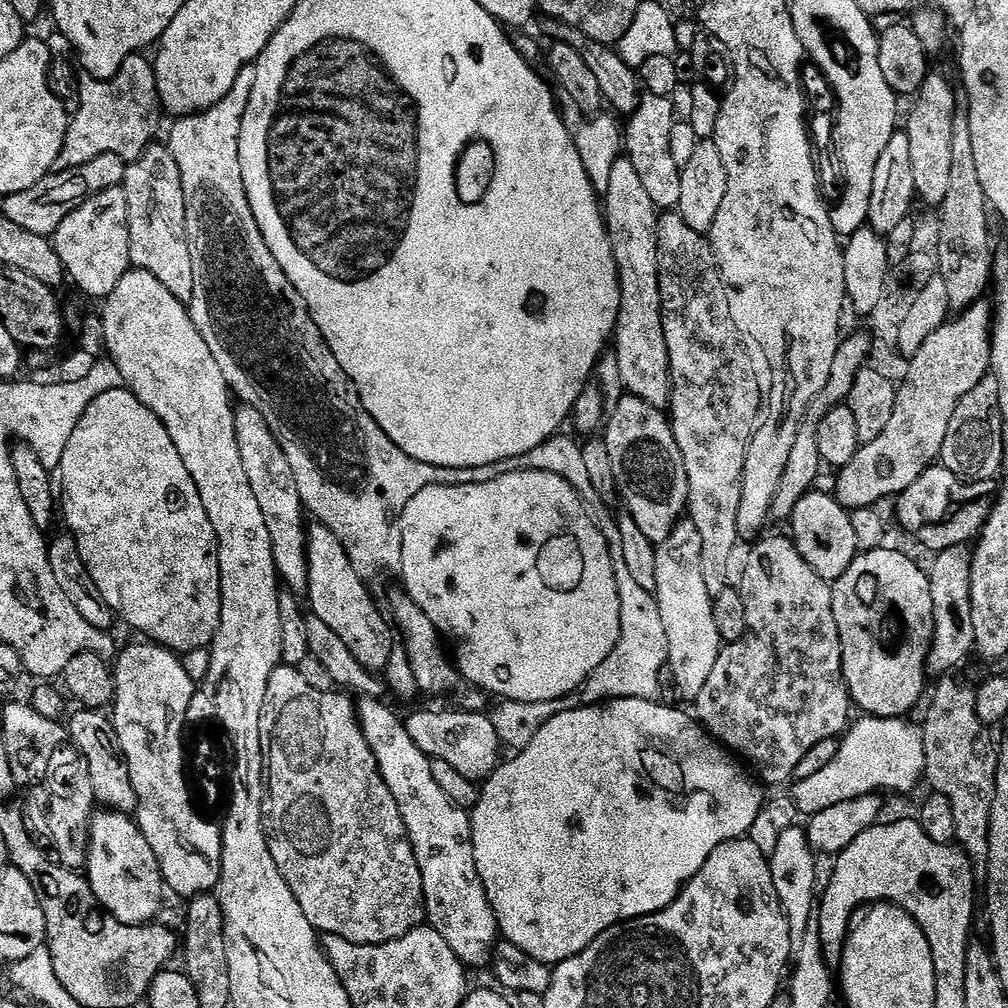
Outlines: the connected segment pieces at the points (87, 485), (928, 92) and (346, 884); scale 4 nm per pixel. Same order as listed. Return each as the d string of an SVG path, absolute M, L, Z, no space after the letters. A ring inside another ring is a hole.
M127 388L110 390L109 393L102 394L91 402L90 408L86 410L82 420L78 423L78 428L74 430L74 434L70 436L70 440L66 443L66 452L62 456L62 462L58 469L58 500L62 505L62 520L68 523L67 531L78 542L78 554L82 554L82 562L86 566L86 570L90 570L90 578L94 578L94 586L98 586L98 590L102 590L102 598L106 598L106 602L112 607L113 613L117 617L120 616L133 628L136 632L141 632L141 637L147 638L151 643L160 645L161 648L169 648L171 652L177 654L185 654L184 652L196 652L199 648L207 649L211 645L212 640L218 634L218 626L222 618L222 590L220 589L220 563L218 562L218 538L214 534L214 526L210 526L210 514L206 514L206 506L202 506L202 494L198 494L198 486L194 486L194 478L190 478L190 470L186 470L186 462L182 462L182 454L178 454L178 450L174 446L174 442L170 438L170 434L166 430L166 426L162 426L162 422L156 415L146 406L142 406L142 402L138 402L138 398L133 392L129 392Z
M929 74L922 82L922 86L911 104L912 113L908 116L906 131L910 138L910 167L914 169L914 190L921 201L924 199L926 203L932 204L932 206L939 206L946 198L946 190L950 186L950 146L954 138L956 92L946 77Z
M281 666L274 670L274 674L270 674L260 719L260 737L264 743L264 759L266 761L264 837L282 878L286 878L286 886L290 886L294 898L298 898L298 906L302 906L302 914L306 914L306 918L317 933L346 938L355 944L385 944L391 940L402 938L410 930L419 928L425 923L422 870L418 870L418 862L414 858L414 850L406 826L402 822L398 802L394 802L394 794L390 794L390 786L386 786L386 782L378 770L378 762L360 729L357 705L354 700L352 704L351 699L353 700L351 695L340 690L331 692L314 690L314 686L308 685L302 679L299 668Z

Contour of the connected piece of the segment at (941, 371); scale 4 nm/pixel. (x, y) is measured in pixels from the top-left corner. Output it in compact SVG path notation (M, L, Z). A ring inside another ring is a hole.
M987 299L980 300L965 308L963 312L953 315L948 323L944 324L926 342L922 342L922 350L914 354L908 361L908 373L904 381L899 381L894 402L894 415L890 417L890 423L874 442L862 444L846 462L846 466L835 473L836 489L834 495L836 501L846 509L871 508L879 505L879 500L891 501L911 486L928 468L933 467L939 461L940 451L946 442L946 430L950 430L950 418L954 418L954 410L958 410L958 402L982 382L982 378L989 375L992 367L992 321L994 308Z

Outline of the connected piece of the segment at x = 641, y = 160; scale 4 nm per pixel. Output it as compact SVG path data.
M641 95L636 111L627 117L622 132L623 151L628 160L634 162L646 194L650 194L650 202L654 202L660 210L679 209L682 198L681 168L670 154L670 130L678 120L678 116L672 113L672 103L666 96Z

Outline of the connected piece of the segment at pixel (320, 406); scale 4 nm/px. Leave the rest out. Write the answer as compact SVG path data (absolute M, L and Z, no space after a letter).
M245 66L238 74L234 86L230 86L226 98L222 98L218 103L210 106L204 112L196 112L192 116L179 117L173 123L176 125L173 126L168 140L166 139L166 147L174 154L174 162L180 171L182 190L186 198L186 230L188 231L188 241L190 242L190 262L194 265L194 294L190 301L192 321L194 322L194 326L202 334L202 338L206 338L206 346L210 346L210 354L214 354L214 362L218 362L218 370L222 370L222 374L226 378L229 389L234 393L235 399L237 401L240 399L240 402L243 402L249 408L257 408L266 418L266 426L270 426L274 438L280 443L280 449L286 454L286 462L290 462L290 470L294 470L294 482L298 482L298 494L302 498L305 509L311 515L313 512L316 515L313 517L319 523L329 528L339 538L358 576L362 577L365 582L373 582L372 580L376 580L386 574L392 574L394 576L399 573L402 564L402 546L401 534L396 527L400 521L401 514L404 512L406 502L410 502L410 498L414 498L414 494L419 494L426 486L481 484L482 482L490 482L490 478L498 478L502 474L521 472L522 470L542 470L550 474L558 474L558 478L566 478L566 482L570 482L570 486L574 486L574 490L582 498L582 502L588 508L588 513L592 515L592 521L596 523L598 530L602 530L602 534L608 539L608 549L612 555L614 574L618 582L618 602L620 603L620 637L618 638L618 642L614 646L614 650L610 650L610 658L606 658L606 662L602 662L602 666L598 666L598 670L594 670L594 674L585 682L578 695L581 701L588 706L602 704L610 700L659 701L660 687L658 686L658 674L662 670L662 666L668 662L668 639L666 638L666 626L662 623L662 610L658 610L655 595L646 590L642 590L642 586L638 582L634 582L630 570L626 567L626 562L622 559L622 542L617 538L617 513L609 505L604 504L598 494L598 490L594 490L594 485L590 482L590 474L586 471L586 465L582 458L582 444L579 439L576 439L577 441L571 440L570 437L564 436L565 434L557 434L550 437L546 442L542 442L542 446L534 446L534 450L530 450L530 454L522 454L518 458L510 458L502 462L494 462L490 466L478 466L477 468L443 468L442 466L434 466L426 462L418 462L418 458L410 458L410 454L406 454L401 448L394 446L394 442L390 442L390 438L382 430L382 426L378 426L378 422L374 422L374 418L362 406L359 394L352 387L345 372L340 370L338 358L334 358L334 354L330 350L330 346L322 338L322 334L318 330L314 318L308 313L306 302L298 294L298 290L294 290L290 278L286 278L286 274L282 270L282 266L278 266L274 254L270 254L270 246L266 246L266 242L262 238L262 230L258 230L258 222L254 222L254 210L250 210L250 202L248 201L248 195L242 182L242 166L238 158L238 142L240 141L240 120L246 114L246 106L250 102L250 90L254 90L255 73L255 67Z

